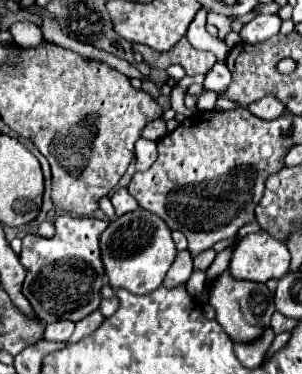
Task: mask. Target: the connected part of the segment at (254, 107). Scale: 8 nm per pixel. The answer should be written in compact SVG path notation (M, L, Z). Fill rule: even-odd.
M264 97L264 99L260 99L260 101L254 101L250 107L248 107L256 117L260 117L260 119L276 119L276 117L280 117L282 113L284 113L284 105L278 101L278 99L274 99L274 97Z

